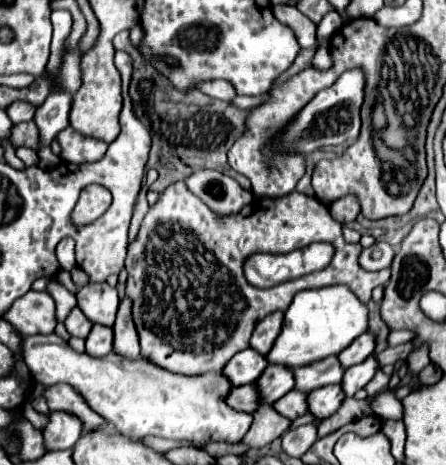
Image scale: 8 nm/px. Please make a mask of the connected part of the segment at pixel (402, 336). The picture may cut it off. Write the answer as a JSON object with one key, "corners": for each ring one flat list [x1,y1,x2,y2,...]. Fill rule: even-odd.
{"corners":[[392,331,390,337,388,337,388,343,390,345,400,345,400,343,406,343,406,341,412,341,416,337,414,331]]}

